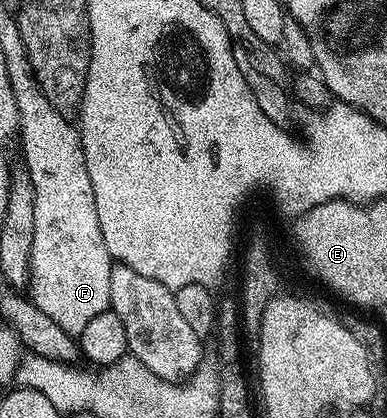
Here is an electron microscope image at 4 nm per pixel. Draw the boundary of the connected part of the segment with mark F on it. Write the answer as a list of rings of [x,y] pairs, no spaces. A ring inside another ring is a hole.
[[[17,79],[17,108],[19,110],[19,140],[25,145],[27,178],[33,186],[34,233],[29,246],[27,291],[31,302],[47,313],[55,325],[70,333],[80,333],[91,317],[110,310],[109,289],[111,252],[101,231],[91,177],[85,151],[81,148],[78,128],[68,123],[62,112],[56,111],[37,86],[36,79]]]

